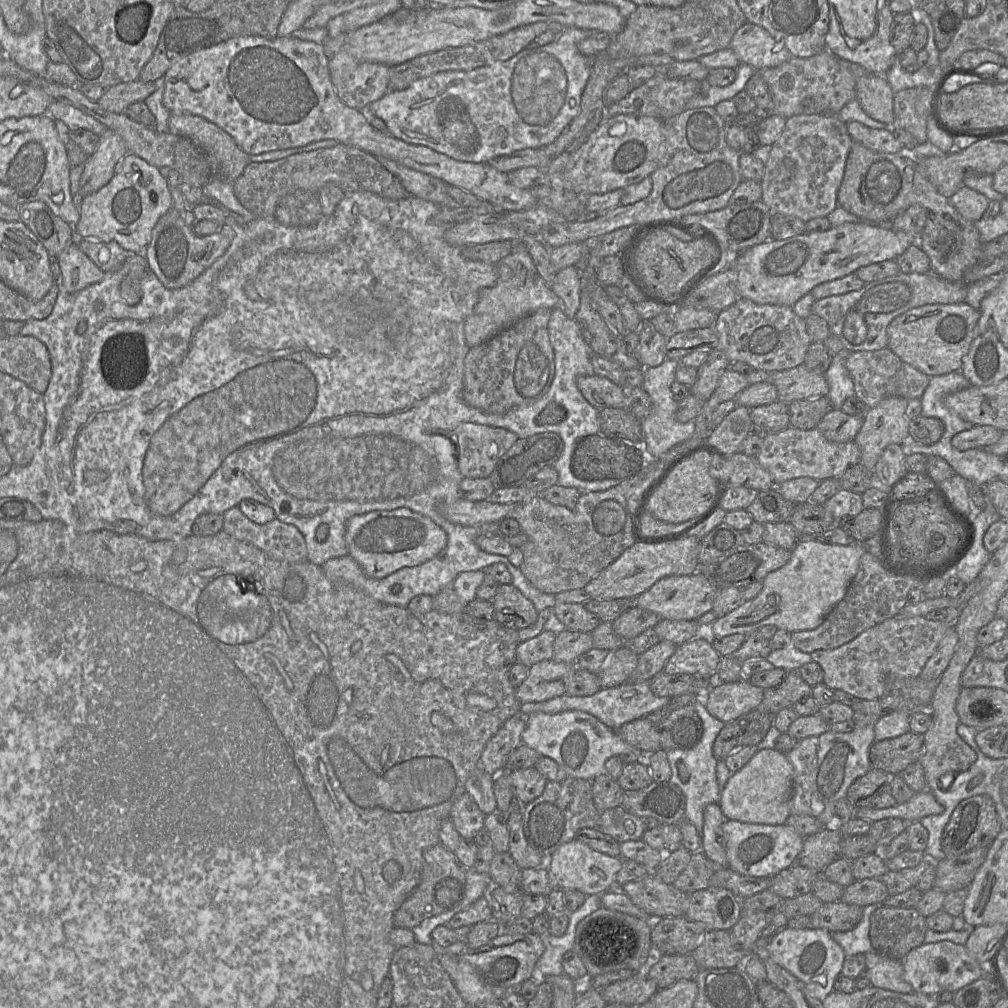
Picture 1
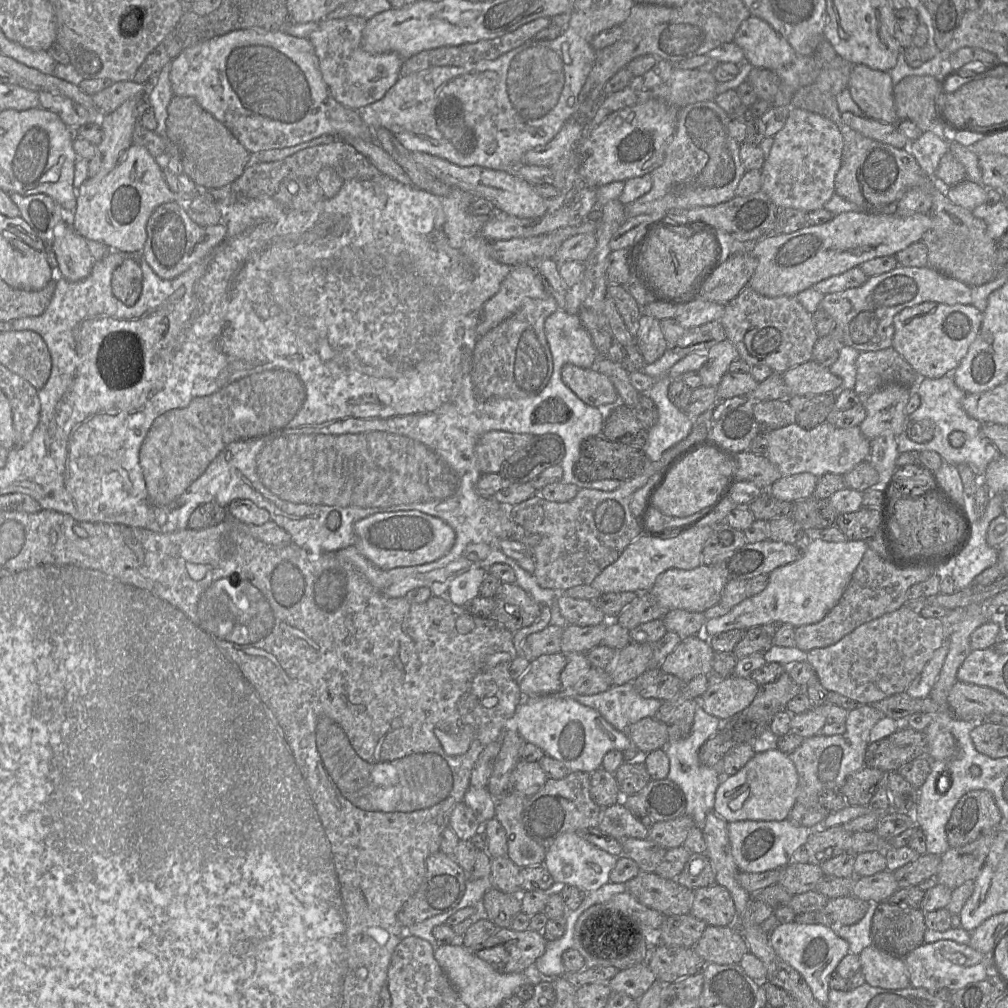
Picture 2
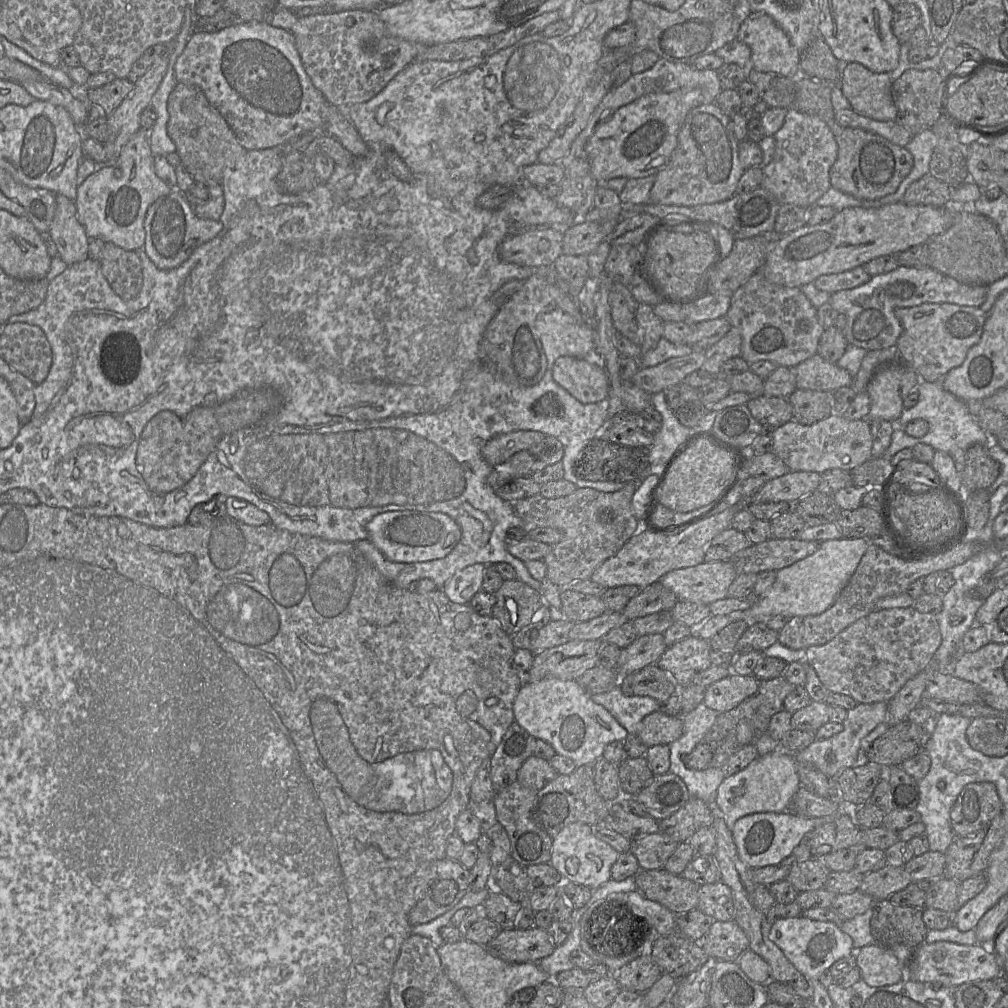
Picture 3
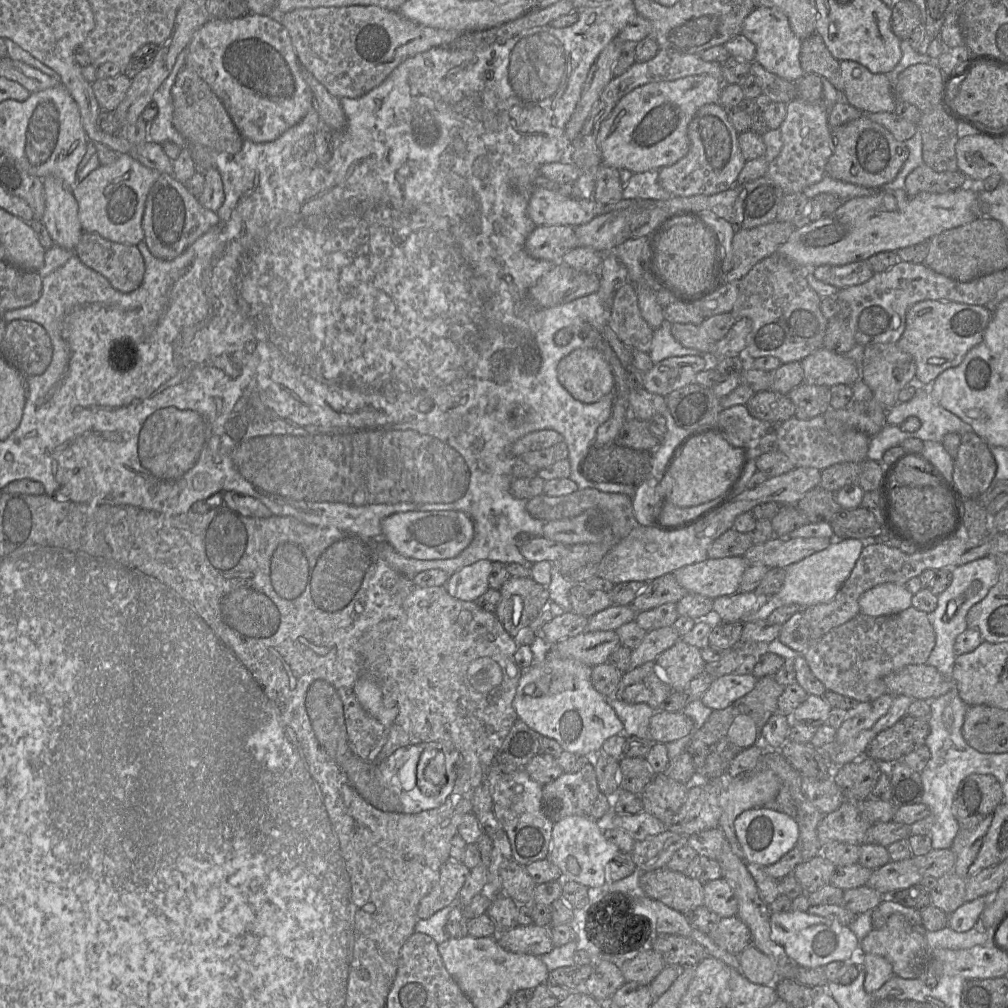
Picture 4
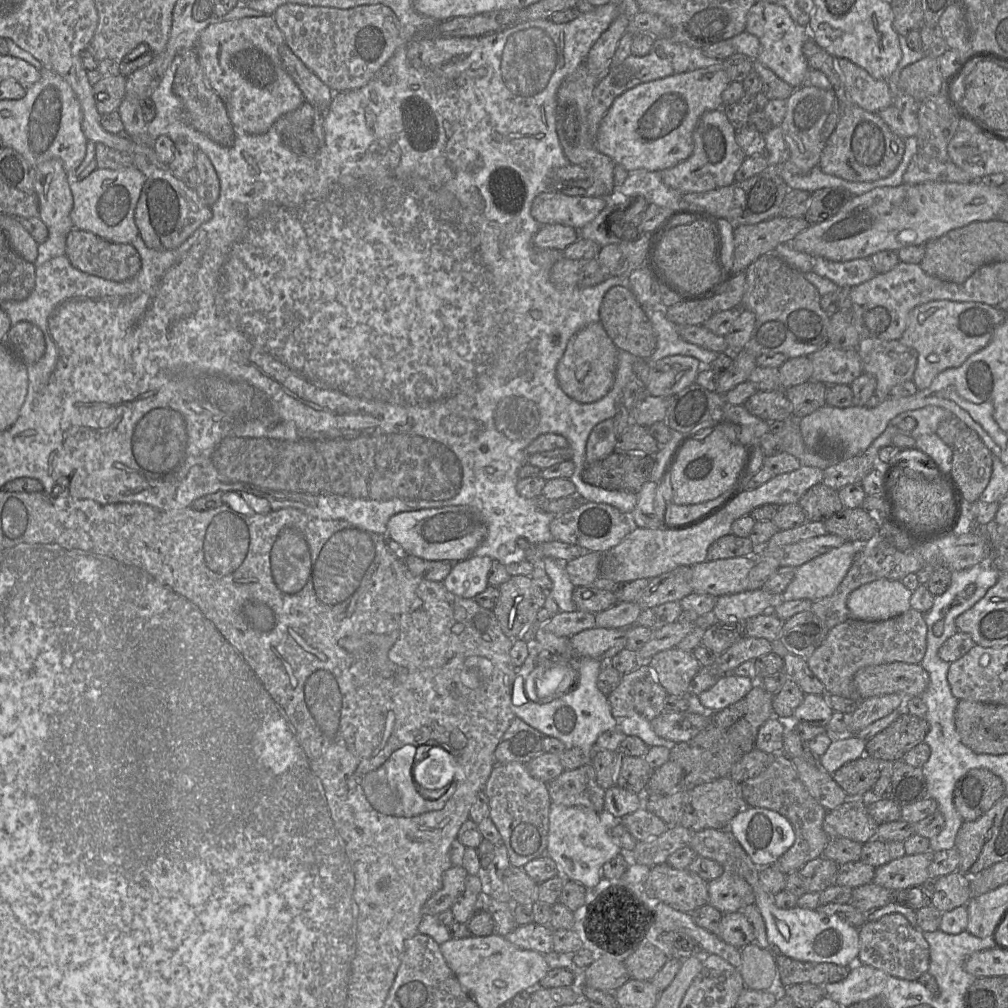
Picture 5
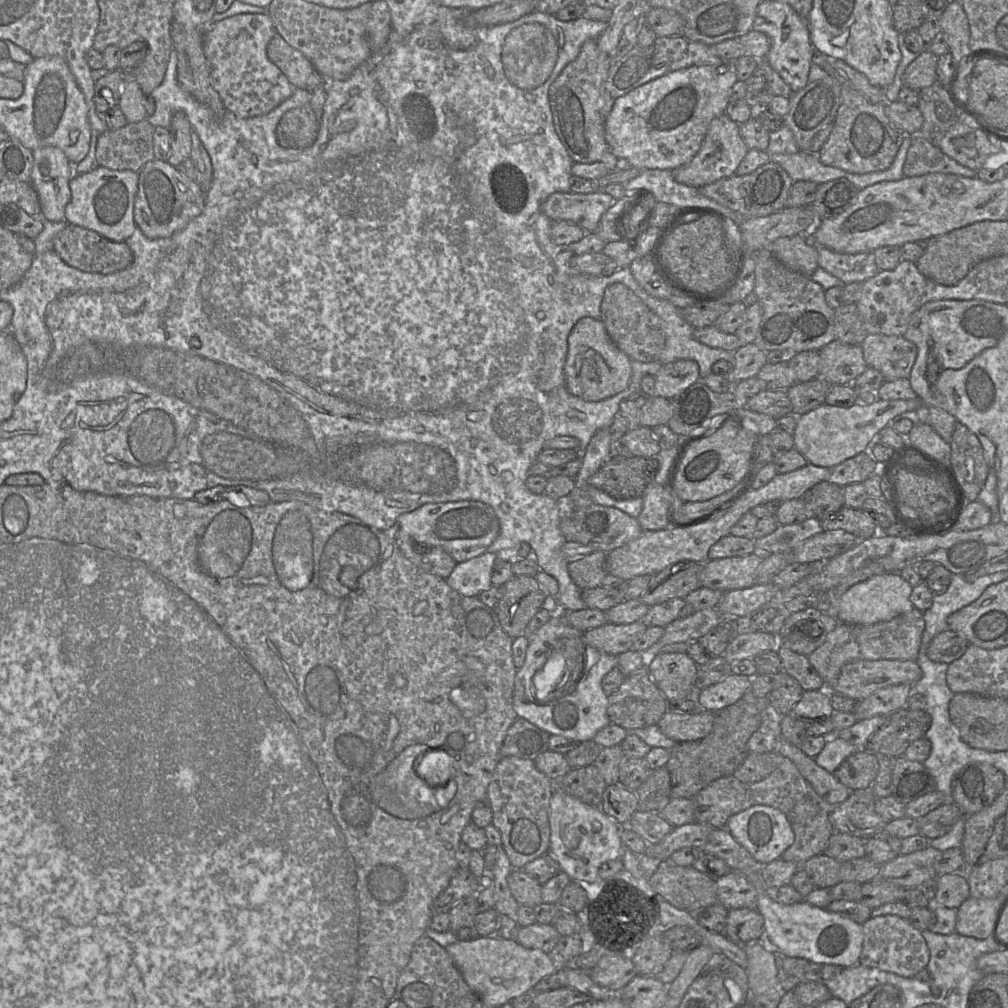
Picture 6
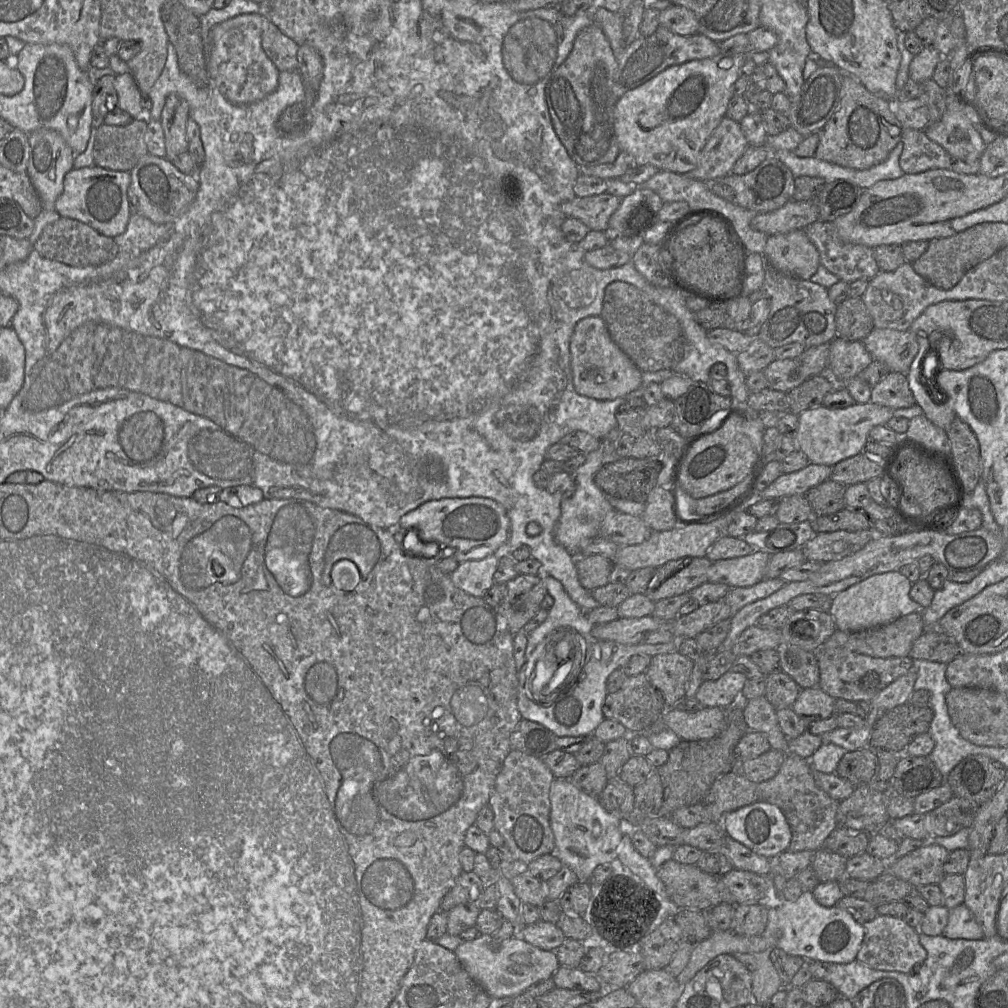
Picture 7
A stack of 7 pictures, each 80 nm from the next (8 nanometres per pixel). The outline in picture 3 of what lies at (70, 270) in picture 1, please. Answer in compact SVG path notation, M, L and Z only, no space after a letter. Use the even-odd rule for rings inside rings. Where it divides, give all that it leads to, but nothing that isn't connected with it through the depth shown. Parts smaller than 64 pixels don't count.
M56 194L55 199L56 211L49 233L58 256L70 266L88 259L90 238L78 221L75 202L61 194Z

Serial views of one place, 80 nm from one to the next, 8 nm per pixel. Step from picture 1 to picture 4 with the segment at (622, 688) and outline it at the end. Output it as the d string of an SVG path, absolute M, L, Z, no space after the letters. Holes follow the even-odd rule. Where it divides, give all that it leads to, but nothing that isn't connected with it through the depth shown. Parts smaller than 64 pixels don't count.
M615 695L606 698L623 723L625 736L651 740L650 719L655 713L652 707L644 703L629 704L618 699Z

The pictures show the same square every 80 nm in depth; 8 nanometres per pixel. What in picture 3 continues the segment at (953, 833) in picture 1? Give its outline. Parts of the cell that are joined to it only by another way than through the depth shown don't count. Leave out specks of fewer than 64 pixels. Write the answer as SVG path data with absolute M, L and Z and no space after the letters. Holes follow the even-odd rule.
M992 782L967 784L951 810L952 829L956 837L974 836L1002 812L1002 802Z

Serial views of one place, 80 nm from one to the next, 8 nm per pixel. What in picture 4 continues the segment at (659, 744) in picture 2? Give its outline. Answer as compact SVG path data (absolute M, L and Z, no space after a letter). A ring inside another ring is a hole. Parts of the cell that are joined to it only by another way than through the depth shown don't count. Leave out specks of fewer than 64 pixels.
M655 710L650 719L652 743L667 745L693 733L694 721L684 712Z

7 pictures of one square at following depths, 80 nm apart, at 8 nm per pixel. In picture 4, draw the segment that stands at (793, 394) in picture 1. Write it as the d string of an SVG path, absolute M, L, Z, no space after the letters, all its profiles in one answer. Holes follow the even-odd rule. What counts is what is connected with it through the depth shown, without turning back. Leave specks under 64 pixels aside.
M820 347L806 356L801 365L804 382L832 387L837 384L852 386L861 378L860 365L844 354L838 354Z

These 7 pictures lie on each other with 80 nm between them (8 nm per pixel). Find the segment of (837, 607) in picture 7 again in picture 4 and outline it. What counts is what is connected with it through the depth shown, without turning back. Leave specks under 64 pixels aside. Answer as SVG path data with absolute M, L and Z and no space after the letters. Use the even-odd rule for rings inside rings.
M884 583L859 598L860 613L872 617L896 614L912 607L912 597L905 586Z

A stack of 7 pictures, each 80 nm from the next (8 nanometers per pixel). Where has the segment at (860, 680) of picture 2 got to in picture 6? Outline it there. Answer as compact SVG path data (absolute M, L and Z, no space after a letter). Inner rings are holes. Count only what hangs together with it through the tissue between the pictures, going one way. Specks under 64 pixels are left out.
M916 608L888 622L865 625L838 623L825 642L808 655L808 659L822 678L825 689L833 690L842 667L847 663L857 660L916 661L924 630L923 612Z

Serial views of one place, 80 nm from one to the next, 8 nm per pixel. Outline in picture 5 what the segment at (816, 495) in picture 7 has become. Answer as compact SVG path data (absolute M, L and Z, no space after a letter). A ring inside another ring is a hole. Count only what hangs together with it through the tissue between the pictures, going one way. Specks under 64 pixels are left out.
M823 483L809 488L798 502L806 521L825 522L833 514L844 509L838 491Z

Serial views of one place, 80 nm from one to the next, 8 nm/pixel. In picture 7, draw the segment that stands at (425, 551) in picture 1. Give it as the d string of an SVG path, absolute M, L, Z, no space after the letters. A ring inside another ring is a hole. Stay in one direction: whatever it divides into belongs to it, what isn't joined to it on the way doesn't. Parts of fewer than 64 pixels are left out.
M442 498L423 503L404 514L398 526L401 529L415 529L416 543L438 544L447 548L461 563L467 560L481 560L491 554L500 554L505 549L510 532L510 519L505 508L490 498Z

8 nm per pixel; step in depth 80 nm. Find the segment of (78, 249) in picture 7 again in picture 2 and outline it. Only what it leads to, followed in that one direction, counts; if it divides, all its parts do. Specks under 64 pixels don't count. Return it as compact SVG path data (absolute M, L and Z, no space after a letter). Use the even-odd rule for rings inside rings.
M134 257L125 259L112 273L113 295L127 306L134 305L141 294L142 271Z

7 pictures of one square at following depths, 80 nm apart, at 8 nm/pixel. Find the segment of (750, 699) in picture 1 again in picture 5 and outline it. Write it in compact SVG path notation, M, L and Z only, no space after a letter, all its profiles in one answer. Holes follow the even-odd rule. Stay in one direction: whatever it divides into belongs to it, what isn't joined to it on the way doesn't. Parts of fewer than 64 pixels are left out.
M734 673L723 675L715 685L699 695L701 704L713 711L720 711L736 703L753 689L756 679Z

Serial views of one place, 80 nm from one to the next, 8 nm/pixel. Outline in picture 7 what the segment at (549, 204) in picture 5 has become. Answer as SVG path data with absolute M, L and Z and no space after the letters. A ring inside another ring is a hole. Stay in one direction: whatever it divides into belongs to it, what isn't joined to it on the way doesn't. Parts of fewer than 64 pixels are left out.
M603 193L587 197L575 196L563 202L561 209L567 218L581 220L590 230L607 231L611 215L619 207L622 198Z

